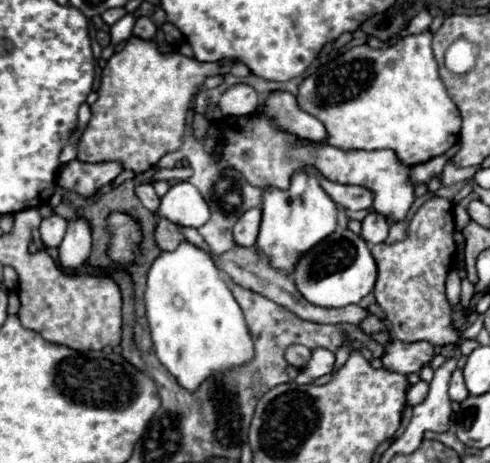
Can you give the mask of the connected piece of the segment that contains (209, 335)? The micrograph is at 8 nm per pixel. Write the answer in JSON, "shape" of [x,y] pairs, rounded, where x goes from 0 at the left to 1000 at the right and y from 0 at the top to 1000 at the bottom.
{"shape":[[[376,518],[359,540],[327,544],[302,583],[294,648],[314,760],[380,842],[396,847],[437,803],[514,778],[518,743],[494,670],[424,540]]]}

